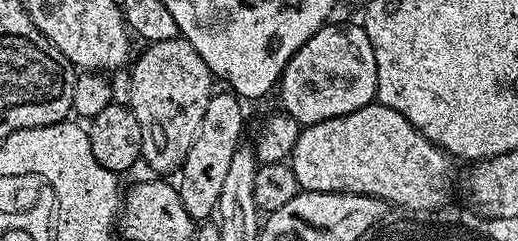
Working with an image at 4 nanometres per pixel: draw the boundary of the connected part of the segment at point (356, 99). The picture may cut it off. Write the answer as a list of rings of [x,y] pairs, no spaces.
[[[334,24],[323,25],[294,52],[276,86],[286,116],[296,119],[302,127],[360,111],[360,107],[371,104],[378,95],[376,55],[365,28],[361,24]]]

